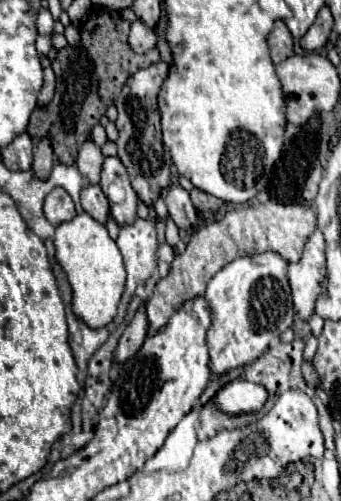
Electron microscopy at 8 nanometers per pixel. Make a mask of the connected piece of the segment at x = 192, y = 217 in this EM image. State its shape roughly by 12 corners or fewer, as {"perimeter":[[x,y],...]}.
{"perimeter":[[170,186],[166,206],[180,230],[192,230],[198,216],[190,194]]}

